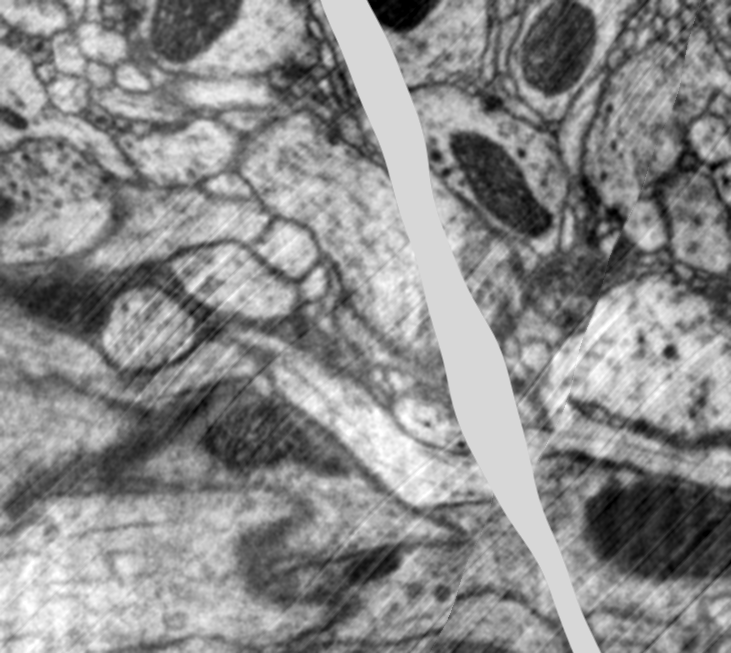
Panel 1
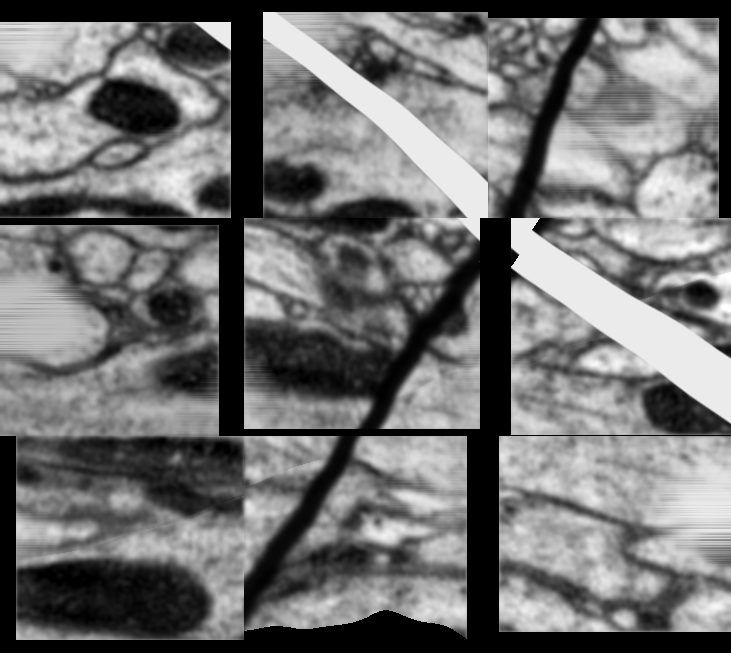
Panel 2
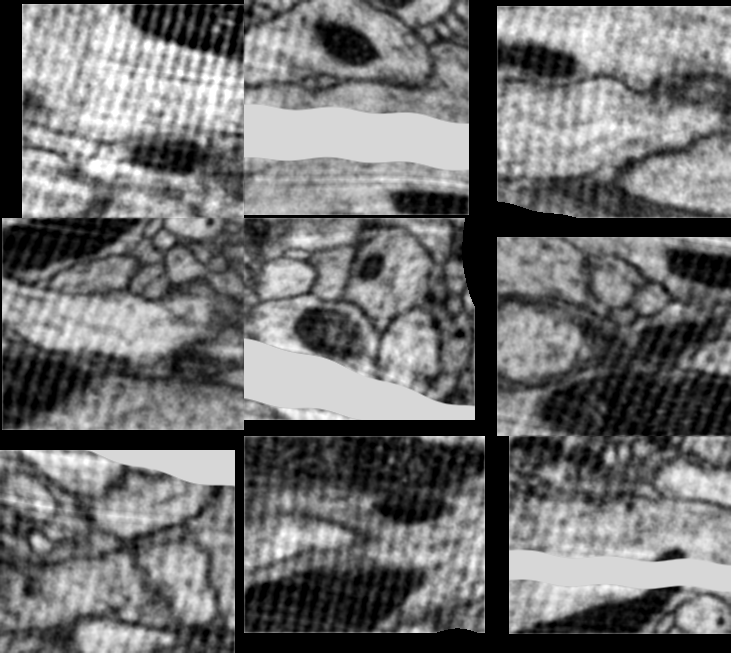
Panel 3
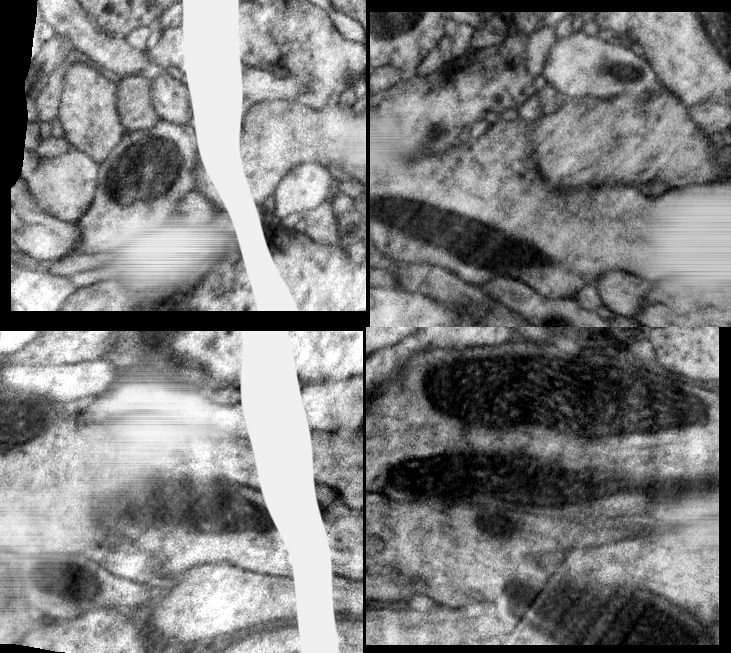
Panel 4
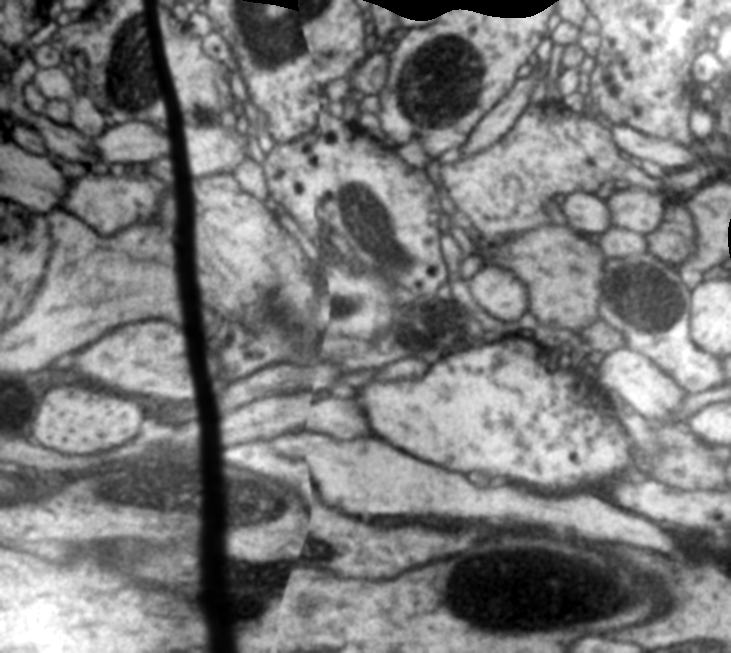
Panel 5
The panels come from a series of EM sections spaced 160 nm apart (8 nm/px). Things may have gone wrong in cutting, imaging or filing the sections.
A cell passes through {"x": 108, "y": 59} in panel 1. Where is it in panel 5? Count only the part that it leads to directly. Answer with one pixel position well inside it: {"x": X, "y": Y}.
{"x": 54, "y": 85}

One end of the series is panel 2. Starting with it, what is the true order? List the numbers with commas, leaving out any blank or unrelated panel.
2, 3, 4, 5, 1

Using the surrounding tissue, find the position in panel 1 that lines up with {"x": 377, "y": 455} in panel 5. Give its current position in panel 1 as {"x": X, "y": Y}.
{"x": 452, "y": 457}

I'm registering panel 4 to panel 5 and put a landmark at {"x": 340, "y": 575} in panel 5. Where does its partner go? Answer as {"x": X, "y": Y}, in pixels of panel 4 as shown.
{"x": 379, "y": 492}

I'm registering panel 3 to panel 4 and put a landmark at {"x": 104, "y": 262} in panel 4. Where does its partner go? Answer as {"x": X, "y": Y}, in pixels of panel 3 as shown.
{"x": 133, "y": 526}

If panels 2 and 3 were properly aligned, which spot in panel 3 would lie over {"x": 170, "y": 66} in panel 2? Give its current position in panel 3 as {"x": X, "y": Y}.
{"x": 364, "y": 0}

